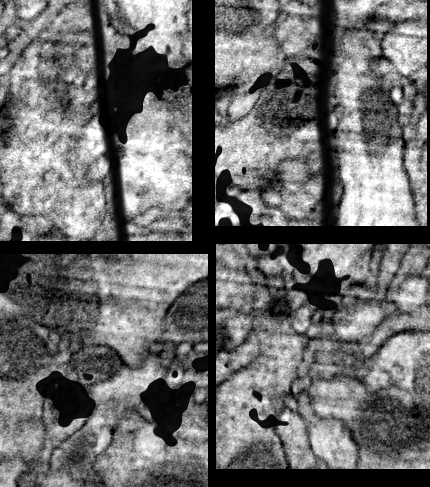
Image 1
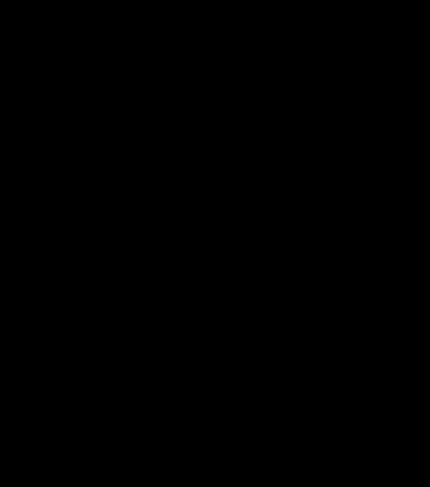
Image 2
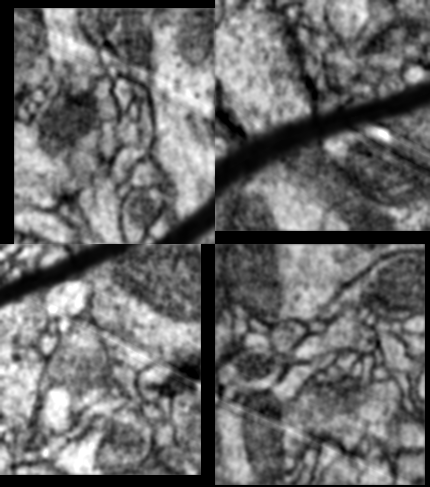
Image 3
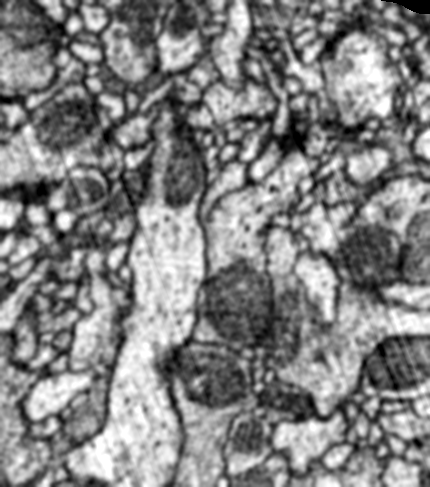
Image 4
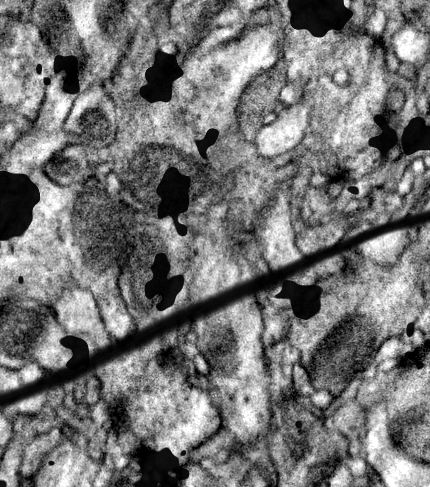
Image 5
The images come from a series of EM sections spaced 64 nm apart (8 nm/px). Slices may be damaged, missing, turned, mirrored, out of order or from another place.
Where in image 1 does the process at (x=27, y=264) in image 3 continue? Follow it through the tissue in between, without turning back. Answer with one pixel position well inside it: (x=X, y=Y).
(x=75, y=19)

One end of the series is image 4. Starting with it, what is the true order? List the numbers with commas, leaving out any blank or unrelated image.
4, 1, 5, 3

